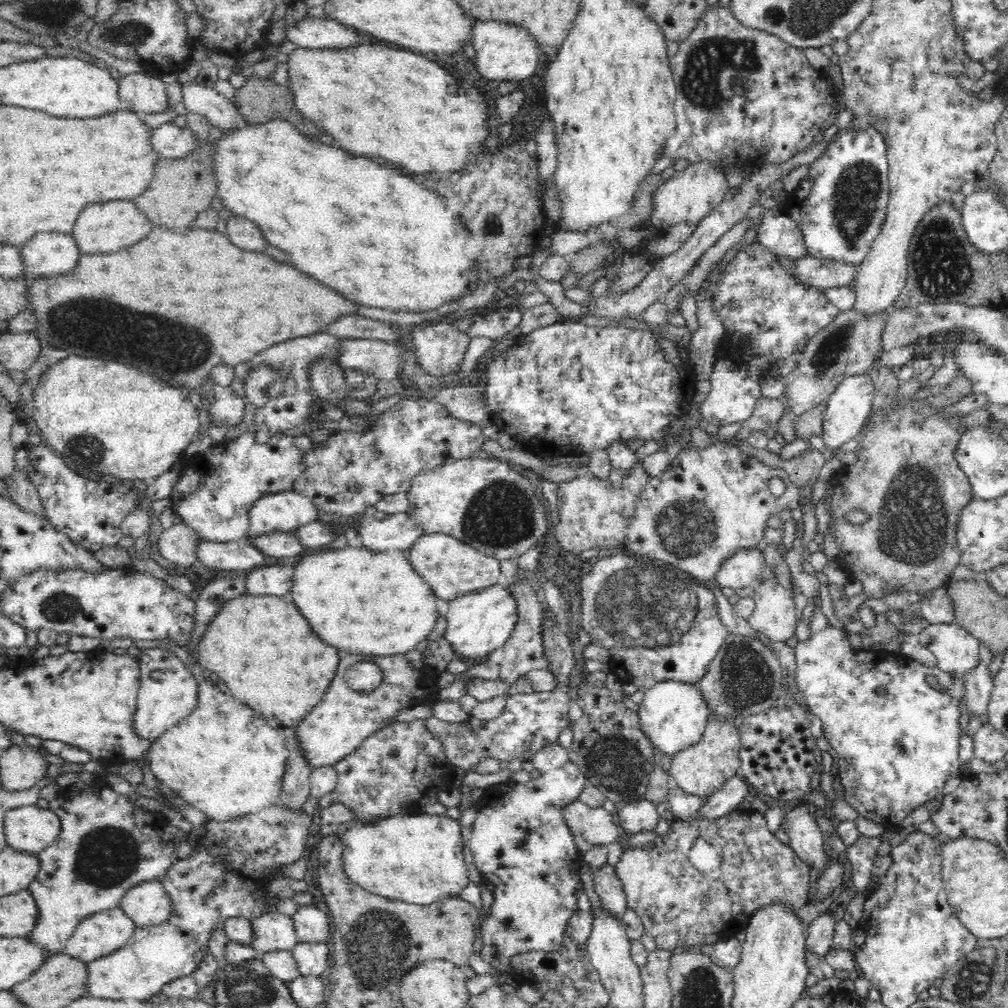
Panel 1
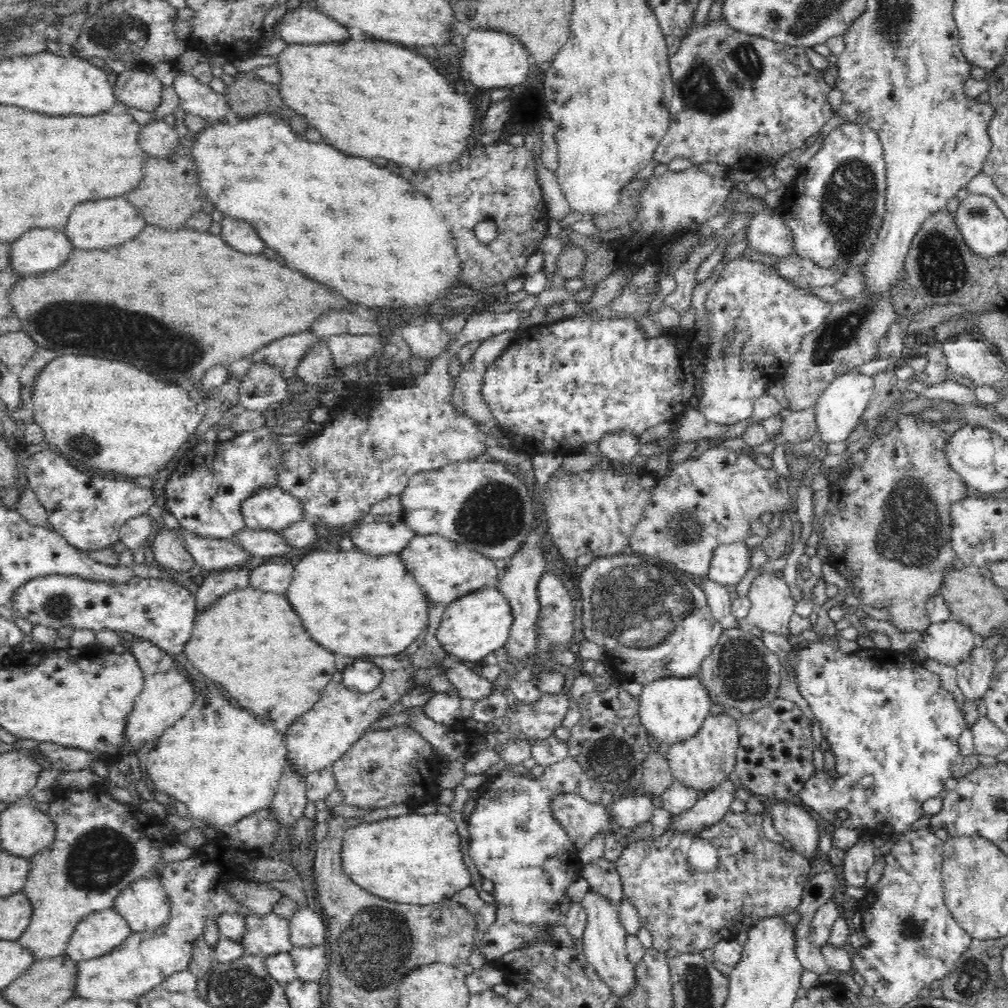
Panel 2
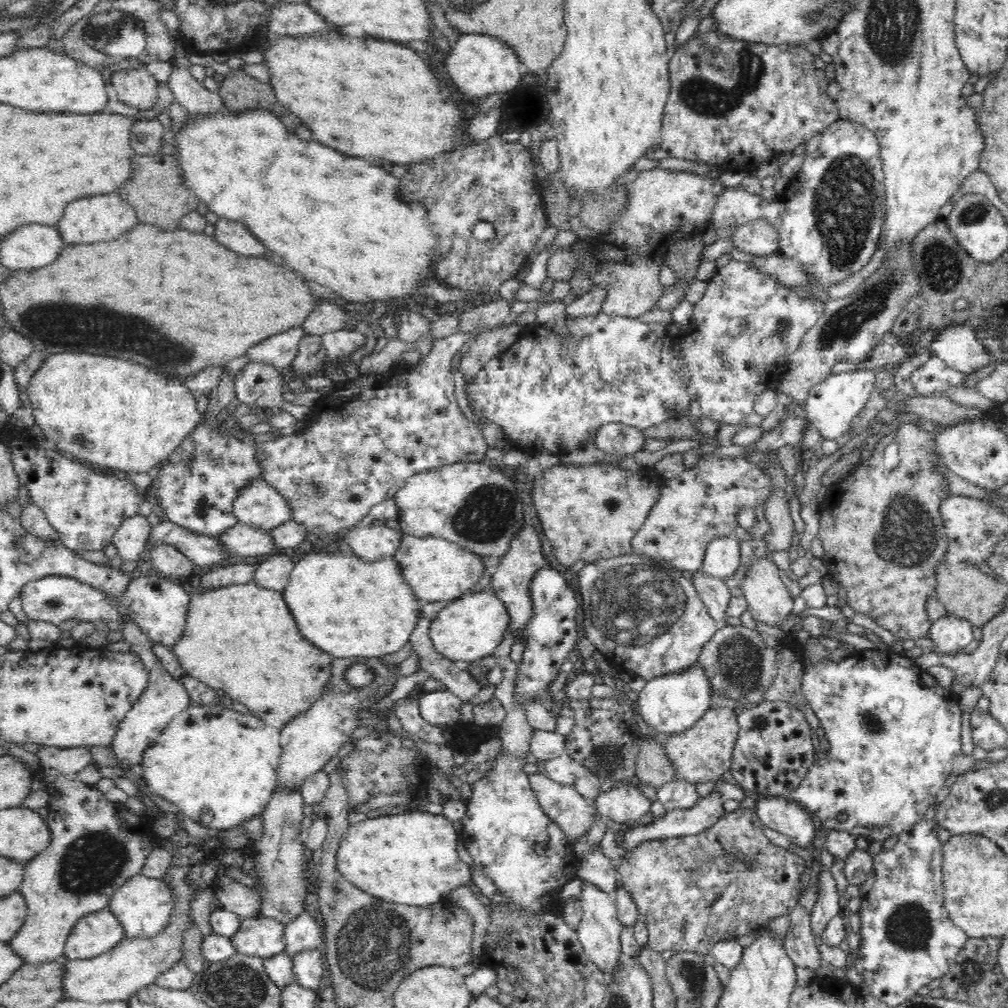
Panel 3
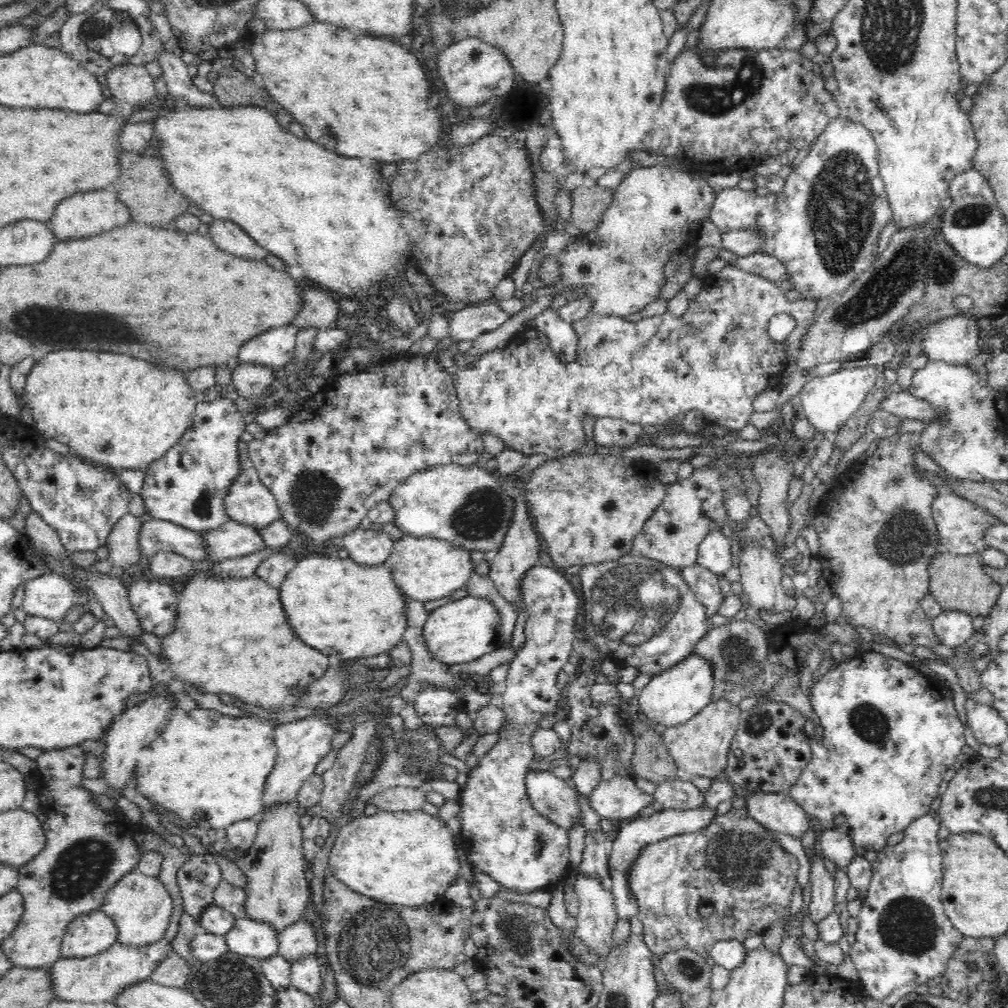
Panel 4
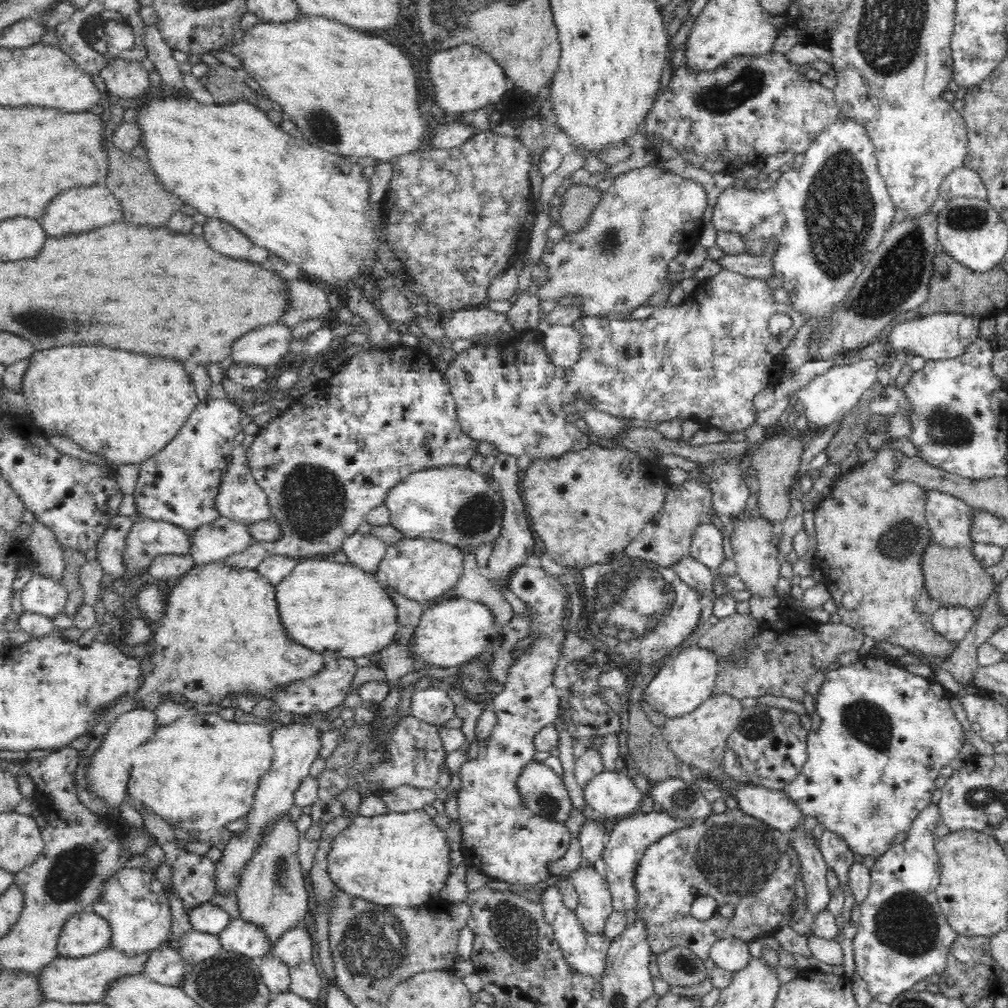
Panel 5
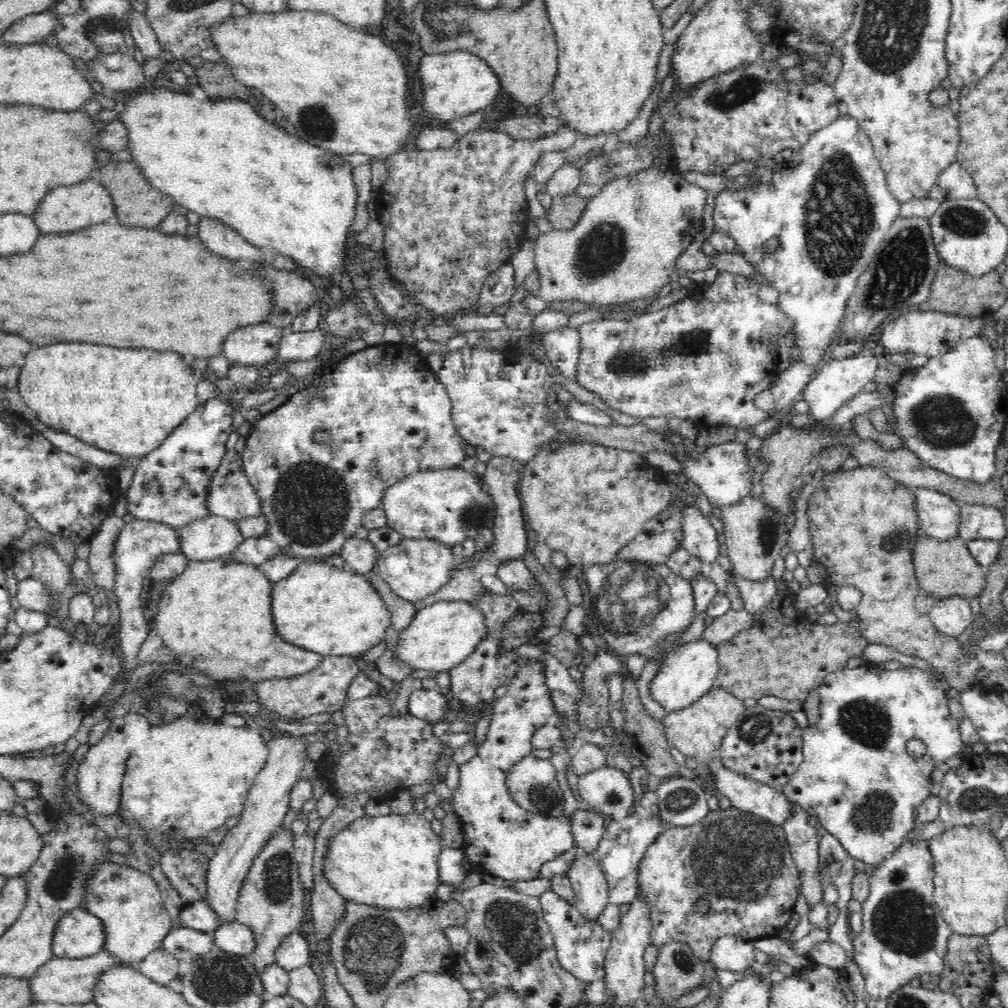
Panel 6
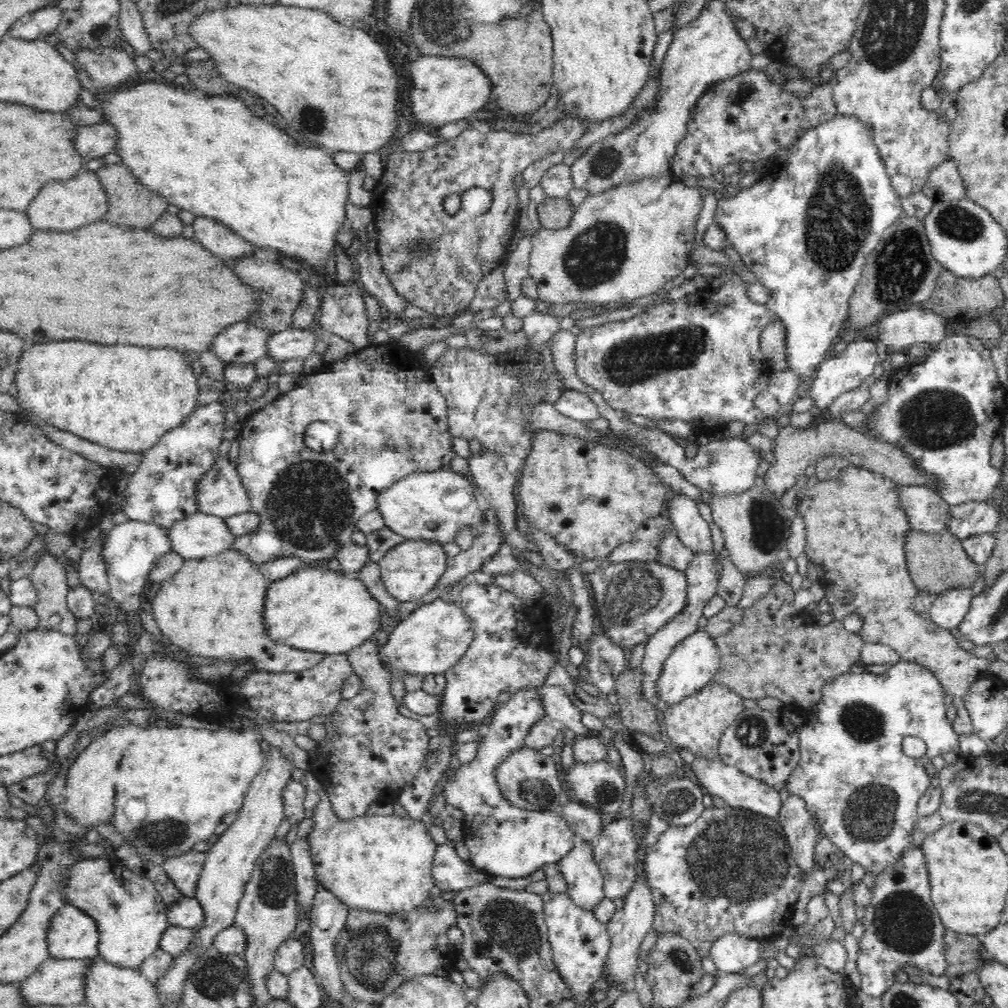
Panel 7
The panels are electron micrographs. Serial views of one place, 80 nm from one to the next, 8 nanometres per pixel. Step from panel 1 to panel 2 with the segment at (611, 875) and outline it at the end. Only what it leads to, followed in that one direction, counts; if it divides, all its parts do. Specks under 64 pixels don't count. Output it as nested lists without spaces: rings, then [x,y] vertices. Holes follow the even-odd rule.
[[[603,859],[594,864],[583,864],[581,876],[588,882],[592,892],[601,894],[616,909],[622,906],[625,894],[614,862]]]

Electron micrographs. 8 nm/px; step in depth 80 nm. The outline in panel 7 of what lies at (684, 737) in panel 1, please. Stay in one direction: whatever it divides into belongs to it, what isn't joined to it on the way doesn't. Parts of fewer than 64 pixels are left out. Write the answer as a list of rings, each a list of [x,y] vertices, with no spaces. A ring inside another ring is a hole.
[[[698,630],[695,634],[680,641],[666,659],[662,672],[656,681],[655,699],[666,702],[669,707],[674,707],[681,704],[686,698],[694,697],[712,682],[712,678],[718,672],[719,664],[720,654],[715,641],[704,633],[704,630]]]

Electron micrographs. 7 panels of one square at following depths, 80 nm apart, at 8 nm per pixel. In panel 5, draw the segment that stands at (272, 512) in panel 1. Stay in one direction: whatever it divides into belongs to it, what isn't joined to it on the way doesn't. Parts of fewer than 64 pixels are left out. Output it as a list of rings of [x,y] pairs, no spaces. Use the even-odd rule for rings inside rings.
[[[238,441],[236,448],[232,450],[232,460],[230,460],[230,468],[222,478],[220,486],[220,494],[216,498],[216,507],[220,511],[221,516],[229,518],[238,523],[246,523],[253,525],[256,522],[268,521],[272,518],[272,509],[270,509],[270,499],[266,495],[266,491],[258,485],[252,467],[246,457],[247,449]]]

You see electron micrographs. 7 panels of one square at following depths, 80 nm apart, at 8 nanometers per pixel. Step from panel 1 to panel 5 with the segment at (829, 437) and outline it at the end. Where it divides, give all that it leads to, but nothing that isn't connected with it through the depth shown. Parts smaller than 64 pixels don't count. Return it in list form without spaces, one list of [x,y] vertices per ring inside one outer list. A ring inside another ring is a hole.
[[[860,360],[848,366],[835,364],[829,372],[799,388],[794,401],[804,404],[803,413],[814,426],[828,429],[838,422],[841,423],[847,414],[853,412],[855,406],[861,401],[862,395],[876,382],[879,368],[880,365],[873,360]]]

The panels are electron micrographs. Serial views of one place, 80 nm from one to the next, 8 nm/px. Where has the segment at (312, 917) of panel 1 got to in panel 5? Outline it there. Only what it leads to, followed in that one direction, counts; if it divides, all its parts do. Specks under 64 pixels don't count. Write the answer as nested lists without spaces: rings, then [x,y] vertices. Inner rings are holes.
[[[298,924],[287,930],[275,942],[272,956],[278,957],[284,963],[294,966],[301,962],[309,961],[312,958],[314,942],[305,924]]]

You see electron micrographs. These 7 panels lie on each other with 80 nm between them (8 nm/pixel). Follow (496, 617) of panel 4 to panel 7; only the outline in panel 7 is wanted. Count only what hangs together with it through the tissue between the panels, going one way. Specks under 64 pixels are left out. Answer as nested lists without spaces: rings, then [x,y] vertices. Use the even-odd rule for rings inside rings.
[[[442,602],[421,605],[408,618],[398,624],[390,634],[388,642],[379,650],[381,662],[388,663],[394,668],[408,671],[408,674],[445,674],[456,662],[466,655],[470,646],[476,641],[476,632],[473,619],[458,606],[457,603]]]

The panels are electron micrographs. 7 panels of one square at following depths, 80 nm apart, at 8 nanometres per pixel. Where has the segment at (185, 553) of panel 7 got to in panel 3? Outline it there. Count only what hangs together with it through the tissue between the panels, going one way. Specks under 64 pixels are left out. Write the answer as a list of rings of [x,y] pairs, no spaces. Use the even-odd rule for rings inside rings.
[[[242,522],[227,530],[218,539],[238,556],[274,555],[282,549],[278,547],[276,539],[270,535],[270,531],[255,529]]]

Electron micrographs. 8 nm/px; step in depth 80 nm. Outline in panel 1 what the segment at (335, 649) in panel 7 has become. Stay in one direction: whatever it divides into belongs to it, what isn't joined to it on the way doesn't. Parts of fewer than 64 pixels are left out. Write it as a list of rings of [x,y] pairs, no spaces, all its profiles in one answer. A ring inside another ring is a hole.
[[[347,546],[324,552],[311,552],[302,558],[295,568],[293,586],[289,599],[308,618],[312,628],[332,646],[348,650],[350,654],[390,656],[407,654],[436,628],[441,611],[439,597],[414,570],[405,550],[375,551],[364,546]]]

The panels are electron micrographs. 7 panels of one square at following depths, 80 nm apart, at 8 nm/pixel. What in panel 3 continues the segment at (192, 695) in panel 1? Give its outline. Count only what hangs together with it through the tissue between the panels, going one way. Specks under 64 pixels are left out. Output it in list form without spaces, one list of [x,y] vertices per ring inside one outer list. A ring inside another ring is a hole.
[[[128,622],[128,624],[122,624],[121,628],[124,639],[130,644],[130,651],[137,655],[148,673],[147,687],[143,690],[142,696],[138,697],[129,714],[122,719],[112,746],[114,756],[120,762],[119,766],[126,768],[140,764],[143,752],[158,740],[162,730],[176,719],[178,714],[189,708],[192,702],[186,686],[174,678],[173,674],[168,674],[168,670],[154,651],[153,642],[140,632],[138,626]]]

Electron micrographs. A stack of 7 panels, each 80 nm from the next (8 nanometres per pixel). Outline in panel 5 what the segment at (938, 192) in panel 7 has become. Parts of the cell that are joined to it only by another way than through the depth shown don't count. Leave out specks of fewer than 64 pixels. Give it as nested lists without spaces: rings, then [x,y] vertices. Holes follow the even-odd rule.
[[[963,167],[951,173],[940,190],[940,198],[947,201],[958,197],[978,197],[987,199],[988,189],[986,189],[984,179],[974,170]]]

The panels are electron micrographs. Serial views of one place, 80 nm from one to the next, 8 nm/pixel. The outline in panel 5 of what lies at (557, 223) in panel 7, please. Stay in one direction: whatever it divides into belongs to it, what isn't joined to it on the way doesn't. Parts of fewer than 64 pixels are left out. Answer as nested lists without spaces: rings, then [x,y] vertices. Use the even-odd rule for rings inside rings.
[[[591,183],[574,184],[561,190],[562,202],[557,225],[568,234],[585,230],[590,225],[592,212],[602,202],[602,198],[604,191],[600,192]]]

